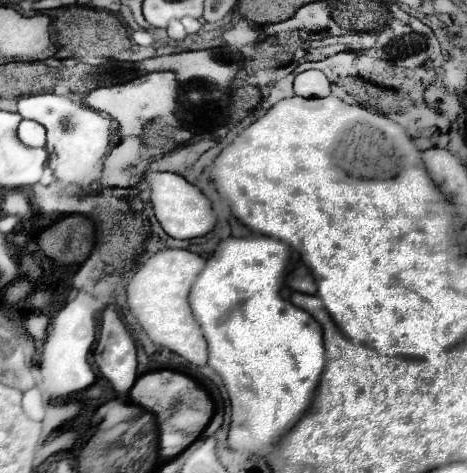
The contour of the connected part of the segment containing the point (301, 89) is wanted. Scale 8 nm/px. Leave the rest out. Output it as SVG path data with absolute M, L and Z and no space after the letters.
M306 70L296 74L294 94L302 98L324 98L330 94L330 82L320 70Z

